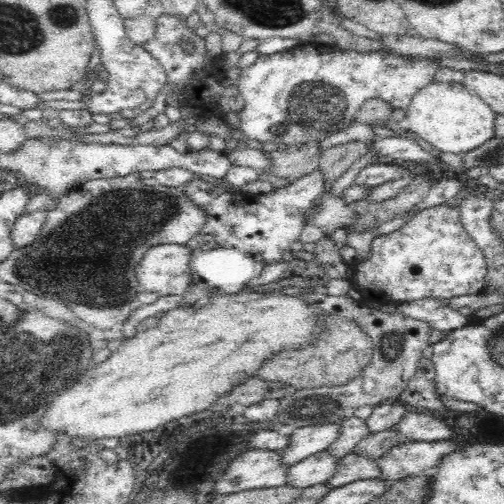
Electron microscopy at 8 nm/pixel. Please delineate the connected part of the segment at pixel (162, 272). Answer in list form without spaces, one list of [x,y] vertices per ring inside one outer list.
[[[162,244],[150,247],[135,266],[135,275],[142,291],[156,292],[158,296],[183,296],[193,282],[188,245]]]

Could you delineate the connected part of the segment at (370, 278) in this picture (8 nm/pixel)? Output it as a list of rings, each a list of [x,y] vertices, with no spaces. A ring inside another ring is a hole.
[[[460,205],[429,206],[416,213],[406,224],[390,234],[382,234],[372,240],[370,252],[365,260],[353,262],[351,286],[361,293],[363,301],[378,304],[395,304],[439,298],[445,300],[455,296],[478,294],[483,290],[487,272],[486,257],[482,249],[467,234],[461,221]]]

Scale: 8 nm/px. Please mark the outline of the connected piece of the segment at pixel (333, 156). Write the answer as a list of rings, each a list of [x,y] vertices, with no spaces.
[[[351,141],[326,149],[320,156],[318,171],[322,172],[324,183],[333,184],[356,160],[362,158],[372,141]]]

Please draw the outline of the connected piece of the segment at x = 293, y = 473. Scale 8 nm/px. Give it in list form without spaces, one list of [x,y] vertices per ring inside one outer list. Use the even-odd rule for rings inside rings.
[[[328,450],[312,454],[298,464],[288,468],[287,484],[301,490],[332,478],[338,470],[338,459],[332,457]]]

